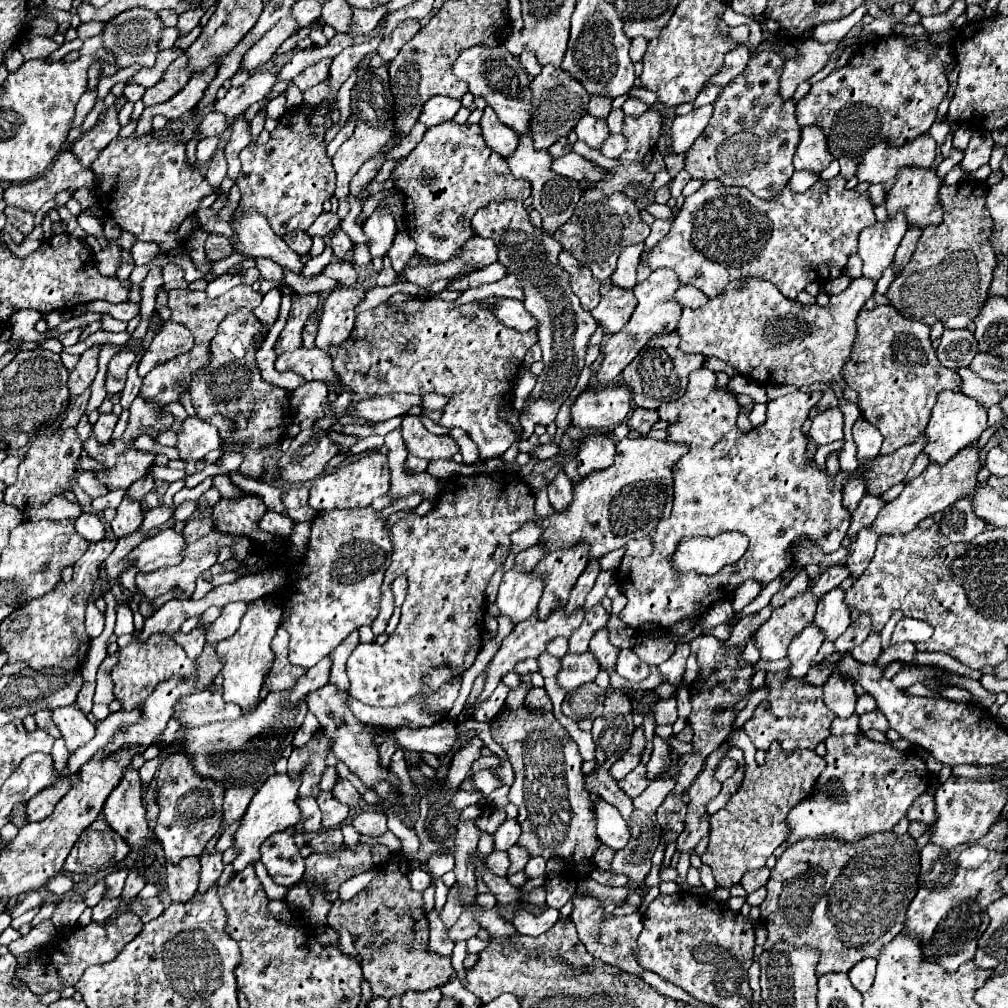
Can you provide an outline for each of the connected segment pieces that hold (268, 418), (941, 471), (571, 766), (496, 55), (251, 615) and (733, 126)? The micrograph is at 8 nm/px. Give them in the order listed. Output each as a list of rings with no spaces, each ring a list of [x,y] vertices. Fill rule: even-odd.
[[[241,308],[239,312],[227,316],[219,324],[217,336],[211,342],[211,364],[209,364],[209,368],[197,372],[193,382],[191,382],[191,402],[193,402],[193,408],[199,414],[199,418],[209,418],[213,414],[223,414],[223,416],[231,418],[233,424],[237,426],[235,436],[229,438],[223,444],[237,444],[237,442],[241,442],[245,446],[243,448],[245,460],[243,460],[239,470],[241,470],[243,476],[253,478],[253,480],[261,480],[261,474],[265,472],[263,470],[265,458],[271,458],[271,456],[275,456],[279,452],[279,442],[281,442],[285,426],[289,422],[289,390],[283,390],[283,388],[277,388],[273,384],[263,382],[261,380],[261,372],[259,372],[257,364],[255,364],[255,352],[261,346],[261,342],[255,342],[255,334],[259,330],[261,330],[259,320],[247,308]]]
[[[971,444],[963,450],[959,450],[947,464],[935,464],[931,462],[917,478],[907,482],[905,490],[889,502],[877,516],[877,520],[871,524],[871,528],[877,534],[905,534],[911,532],[921,520],[933,516],[939,510],[945,510],[947,506],[955,504],[961,498],[967,498],[977,488],[977,472],[983,468],[979,460],[979,444]]]
[[[523,674],[521,686],[509,690],[505,708],[491,722],[493,740],[499,742],[509,754],[509,762],[515,768],[515,782],[509,792],[509,802],[519,808],[517,822],[523,828],[519,844],[525,846],[531,856],[541,856],[545,860],[559,856],[569,864],[577,864],[591,858],[599,848],[591,796],[583,788],[583,758],[577,744],[553,712],[531,710],[527,706],[527,694],[531,688],[531,676]]]
[[[475,46],[469,50],[463,50],[453,66],[453,74],[459,80],[465,80],[469,84],[469,92],[473,96],[481,96],[487,100],[487,104],[497,112],[499,120],[507,124],[511,130],[519,134],[529,132],[529,120],[531,120],[531,78],[525,72],[525,68],[519,62],[519,56],[513,56],[507,52],[505,46]]]
[[[259,598],[249,604],[245,616],[241,618],[239,630],[225,642],[217,644],[217,654],[225,658],[225,666],[221,674],[223,674],[223,690],[225,690],[223,698],[227,702],[239,704],[245,710],[251,710],[259,704],[259,690],[265,680],[265,670],[273,664],[271,640],[279,628],[281,614],[283,612],[279,606],[273,606],[265,598]]]
[[[759,50],[751,54],[747,68],[721,90],[721,94],[715,100],[713,116],[707,130],[695,140],[691,150],[687,150],[685,170],[691,174],[691,178],[703,180],[703,182],[717,178],[723,184],[743,186],[763,200],[771,200],[789,182],[795,170],[791,160],[799,144],[801,126],[797,124],[797,116],[795,116],[795,100],[783,100],[779,96],[779,76],[783,72],[781,70],[783,64],[785,64],[785,58],[779,52]]]

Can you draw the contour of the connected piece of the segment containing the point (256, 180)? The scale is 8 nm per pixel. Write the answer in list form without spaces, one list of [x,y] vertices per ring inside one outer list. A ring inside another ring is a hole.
[[[323,100],[317,106],[309,106],[309,104],[301,104],[295,106],[297,110],[287,110],[281,118],[277,128],[271,132],[271,140],[263,146],[255,146],[249,144],[243,152],[241,152],[241,172],[237,176],[237,186],[241,190],[241,208],[255,208],[259,214],[263,214],[273,232],[277,236],[283,236],[287,232],[293,230],[307,230],[315,218],[323,212],[323,202],[327,198],[333,196],[335,190],[335,172],[333,172],[333,164],[331,158],[327,158],[325,154],[325,132],[327,128],[333,126],[331,120],[331,110],[333,104],[329,100]],[[323,108],[329,108],[329,114],[323,114]]]

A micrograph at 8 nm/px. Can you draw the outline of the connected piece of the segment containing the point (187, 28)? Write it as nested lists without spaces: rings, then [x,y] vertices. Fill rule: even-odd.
[[[195,8],[195,10],[189,10],[189,12],[183,12],[183,14],[179,16],[179,24],[177,24],[179,36],[187,36],[195,26],[199,26],[199,20],[201,20],[203,14],[205,14],[205,10],[201,10],[201,8]]]

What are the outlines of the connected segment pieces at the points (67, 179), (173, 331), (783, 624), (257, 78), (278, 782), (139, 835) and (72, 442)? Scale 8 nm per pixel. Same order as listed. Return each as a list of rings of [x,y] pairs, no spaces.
[[[71,150],[61,152],[51,166],[53,168],[45,170],[43,176],[33,182],[11,184],[5,190],[3,200],[27,212],[37,212],[47,200],[53,200],[59,192],[75,192],[79,188],[91,186],[95,180],[95,174],[89,168],[83,168],[79,160],[75,160],[75,154]]]
[[[165,322],[163,330],[153,338],[149,348],[145,350],[143,360],[139,364],[139,372],[149,372],[157,364],[165,364],[167,360],[189,352],[193,344],[193,334],[183,324]]]
[[[809,590],[795,596],[781,608],[777,608],[771,618],[757,630],[757,648],[761,660],[781,660],[787,656],[787,644],[803,632],[815,618],[817,600]]]
[[[257,72],[245,84],[241,84],[239,88],[229,88],[225,98],[215,102],[215,110],[223,112],[227,116],[227,120],[231,122],[235,116],[243,114],[251,104],[267,98],[275,82],[277,82],[275,74]]]
[[[285,772],[285,774],[271,776],[271,780],[267,780],[257,790],[257,794],[253,796],[253,800],[243,816],[243,824],[239,826],[239,830],[235,834],[235,846],[239,848],[239,856],[233,862],[235,872],[241,872],[245,866],[255,864],[259,860],[259,846],[263,844],[265,838],[269,838],[271,834],[279,832],[279,830],[287,830],[301,820],[301,808],[297,802],[299,800],[299,786],[301,786],[301,778],[295,780]]]
[[[127,768],[125,778],[119,788],[111,792],[103,806],[105,822],[127,840],[131,850],[143,850],[151,842],[155,842],[153,832],[145,820],[145,808],[141,798],[141,778],[139,772]]]
[[[71,428],[71,432],[59,432],[59,434],[35,438],[29,444],[25,460],[21,460],[21,464],[19,464],[17,482],[13,486],[7,486],[3,502],[11,504],[19,510],[45,506],[53,496],[63,494],[67,488],[71,488],[81,450],[83,450],[83,440],[79,438],[75,428]]]

